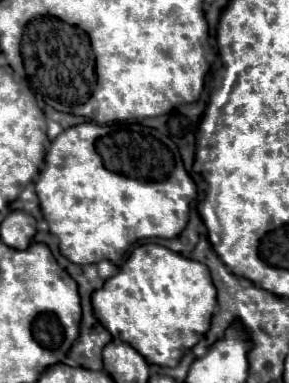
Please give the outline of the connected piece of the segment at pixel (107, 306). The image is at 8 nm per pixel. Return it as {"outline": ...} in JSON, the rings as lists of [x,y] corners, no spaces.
{"outline":[[[147,243],[139,245],[125,261],[121,271],[109,277],[105,285],[93,293],[93,313],[99,319],[99,323],[113,335],[113,339],[133,345],[133,349],[137,349],[149,363],[175,367],[183,353],[191,349],[207,333],[217,303],[215,295],[217,291],[211,283],[209,269],[203,263],[191,261],[161,245]]]}

